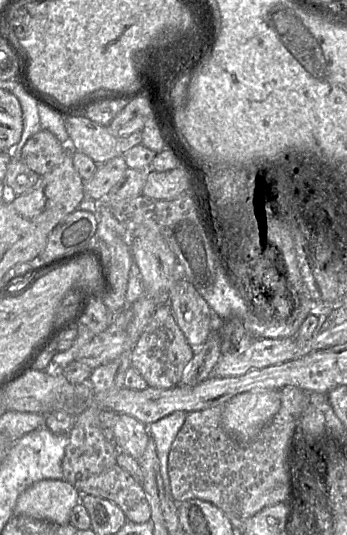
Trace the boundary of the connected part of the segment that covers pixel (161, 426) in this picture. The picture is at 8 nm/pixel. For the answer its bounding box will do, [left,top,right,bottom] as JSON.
[147,411,188,494]

